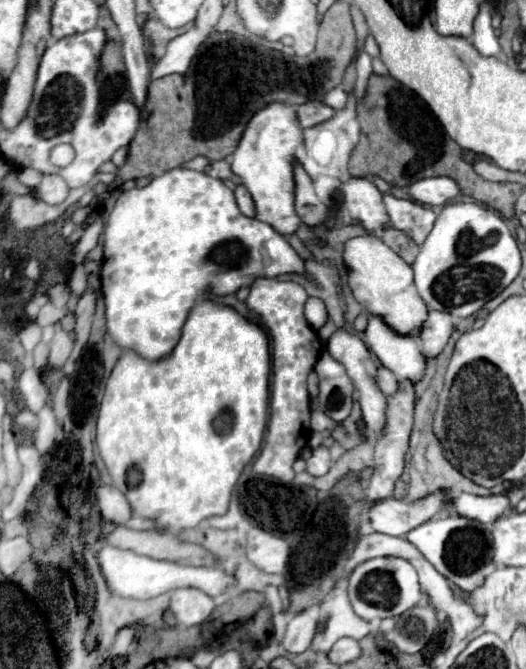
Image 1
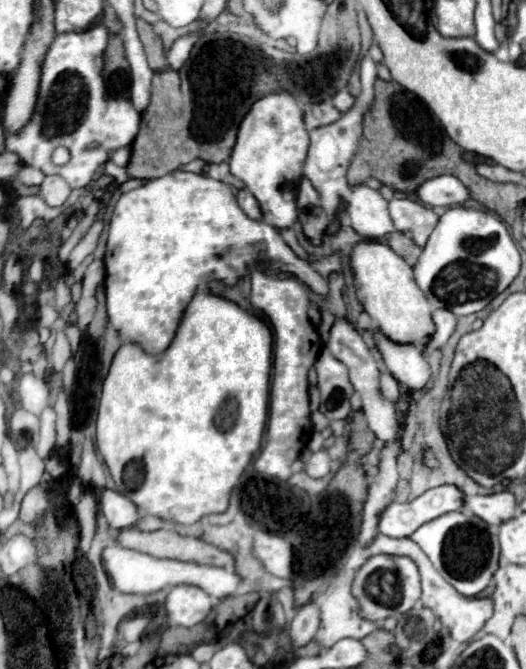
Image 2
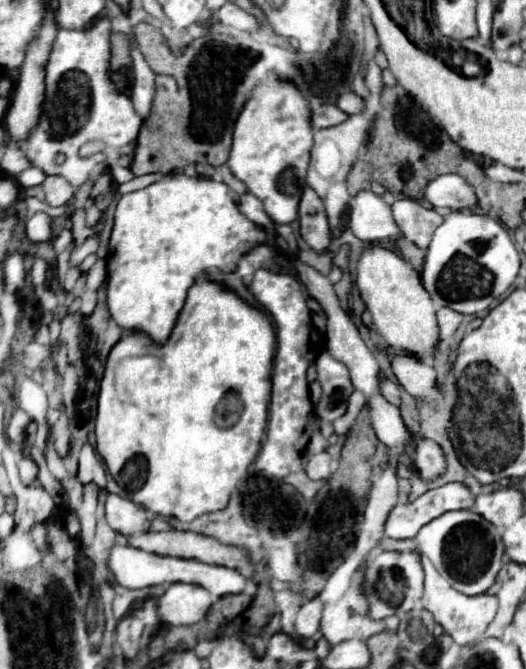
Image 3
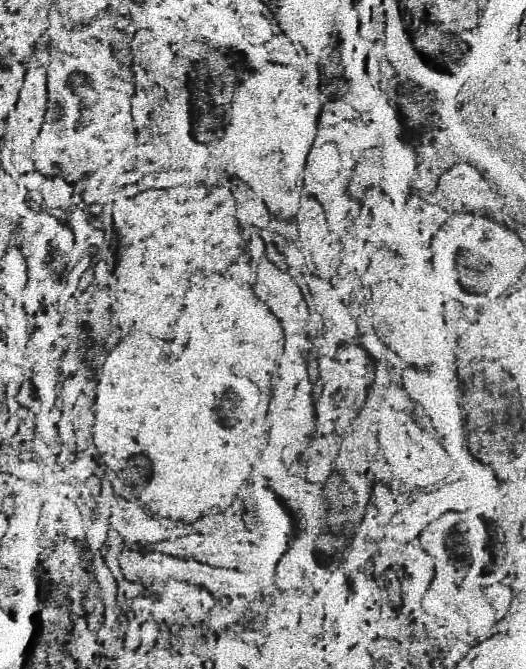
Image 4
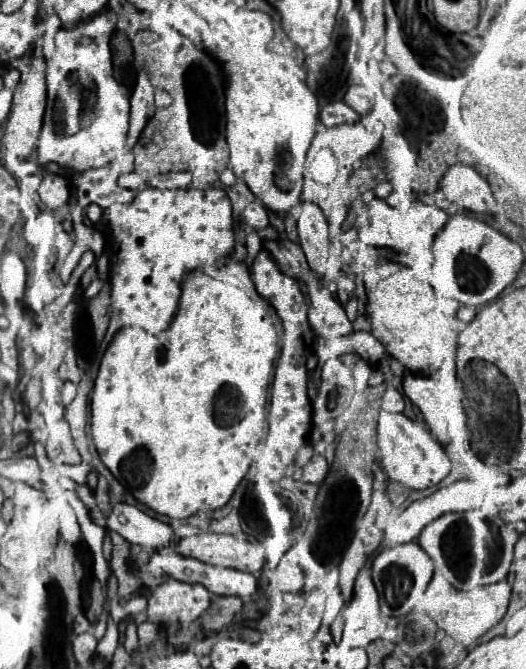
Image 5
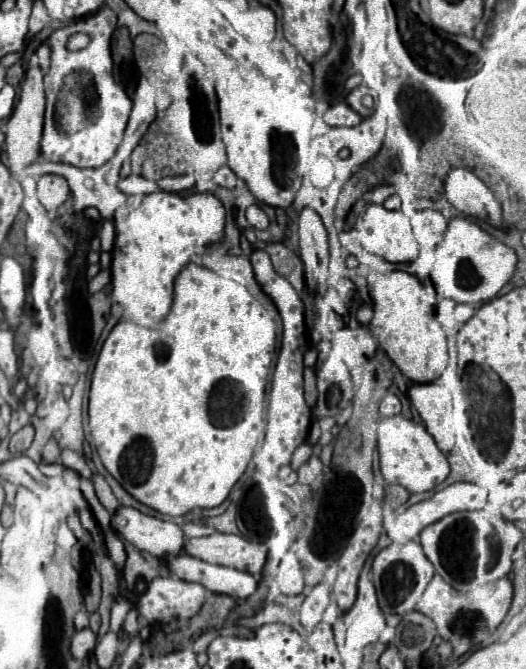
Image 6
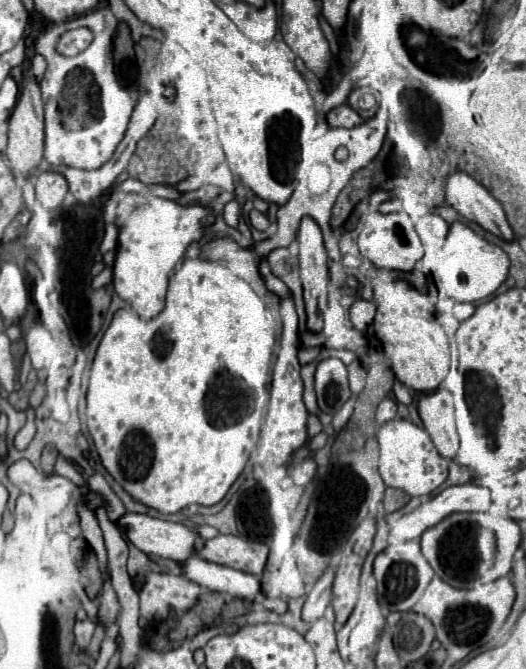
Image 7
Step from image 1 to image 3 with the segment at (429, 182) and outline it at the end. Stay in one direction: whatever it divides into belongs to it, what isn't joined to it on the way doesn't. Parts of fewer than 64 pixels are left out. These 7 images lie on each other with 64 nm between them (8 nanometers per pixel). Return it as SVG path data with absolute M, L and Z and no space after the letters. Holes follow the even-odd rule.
M442 174L426 186L426 198L432 206L446 208L470 208L476 206L476 194L472 186L458 174ZM444 184L444 188L440 188Z

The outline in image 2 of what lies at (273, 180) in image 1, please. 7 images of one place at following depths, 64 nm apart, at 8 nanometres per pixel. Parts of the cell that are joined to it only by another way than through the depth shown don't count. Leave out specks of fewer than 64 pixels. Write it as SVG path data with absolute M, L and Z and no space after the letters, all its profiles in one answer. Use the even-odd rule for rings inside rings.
M268 92L252 104L240 122L236 146L230 156L230 172L254 194L260 202L264 222L274 228L290 228L298 218L296 194L308 146L310 136L304 126L304 112L290 92Z

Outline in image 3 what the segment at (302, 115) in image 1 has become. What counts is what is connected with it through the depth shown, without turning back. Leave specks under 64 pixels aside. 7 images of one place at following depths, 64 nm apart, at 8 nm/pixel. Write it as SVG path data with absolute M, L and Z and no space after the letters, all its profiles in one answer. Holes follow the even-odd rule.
M326 104L326 106L320 106L320 108L314 108L312 112L312 128L330 128L330 126L336 126L340 122L344 122L348 116L338 110L334 104Z

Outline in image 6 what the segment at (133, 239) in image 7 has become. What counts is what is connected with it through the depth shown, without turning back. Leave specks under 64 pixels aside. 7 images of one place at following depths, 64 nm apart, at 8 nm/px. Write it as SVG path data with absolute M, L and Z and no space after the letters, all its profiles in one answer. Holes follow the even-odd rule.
M156 192L148 194L142 204L132 210L122 224L116 224L116 242L112 250L112 300L122 304L124 318L130 318L136 324L152 328L164 314L168 314L172 304L172 286L176 274L188 264L192 254L204 254L206 244L218 242L224 236L224 220L226 210L222 202L212 194L190 194L188 198L180 198L172 192Z

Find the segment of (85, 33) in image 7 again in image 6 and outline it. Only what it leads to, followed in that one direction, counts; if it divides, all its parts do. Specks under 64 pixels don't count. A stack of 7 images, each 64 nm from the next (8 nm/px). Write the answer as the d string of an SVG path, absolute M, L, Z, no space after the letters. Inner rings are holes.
M78 32L78 34L72 34L72 36L68 38L66 48L68 48L68 50L82 50L82 48L88 46L88 42L90 42L90 36L84 34L84 32Z

